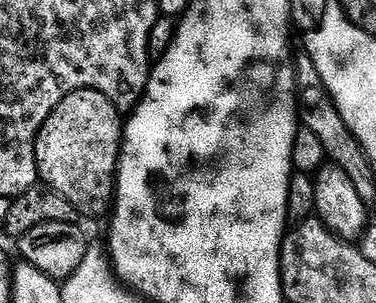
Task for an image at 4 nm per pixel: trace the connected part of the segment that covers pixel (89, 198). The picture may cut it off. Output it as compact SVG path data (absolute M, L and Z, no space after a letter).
M75 90L55 106L37 135L35 158L40 183L59 193L78 213L97 216L114 203L122 143L122 113L95 90Z

